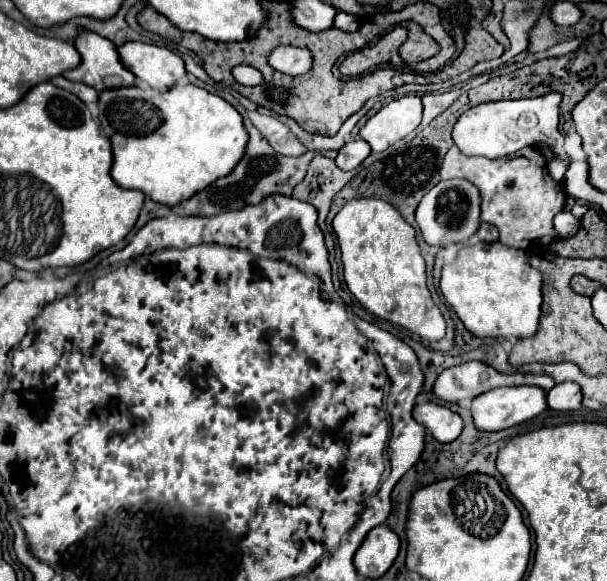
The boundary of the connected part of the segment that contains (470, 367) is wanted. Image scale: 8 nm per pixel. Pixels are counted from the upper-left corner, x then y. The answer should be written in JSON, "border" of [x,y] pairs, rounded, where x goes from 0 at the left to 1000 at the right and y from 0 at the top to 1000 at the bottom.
{"border":[[[763,625],[730,639],[717,656],[713,676],[733,694],[756,694],[763,687],[783,687],[786,680],[796,680],[796,673],[809,673],[815,666],[855,663],[881,663],[904,673],[914,666],[914,656],[904,645],[822,645],[799,625]]]}

